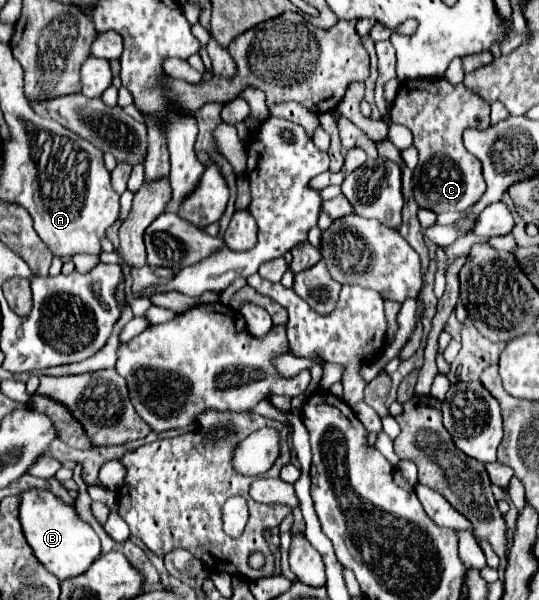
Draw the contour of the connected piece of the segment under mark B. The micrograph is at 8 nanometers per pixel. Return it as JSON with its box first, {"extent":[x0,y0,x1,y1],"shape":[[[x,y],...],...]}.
{"extent":[20,489,100,581],"shape":[[[30,489],[20,495],[20,523],[26,535],[28,545],[32,547],[34,555],[42,561],[42,565],[54,573],[60,581],[78,577],[90,569],[90,565],[100,557],[100,539],[94,529],[84,523],[76,509],[48,489]]]}

